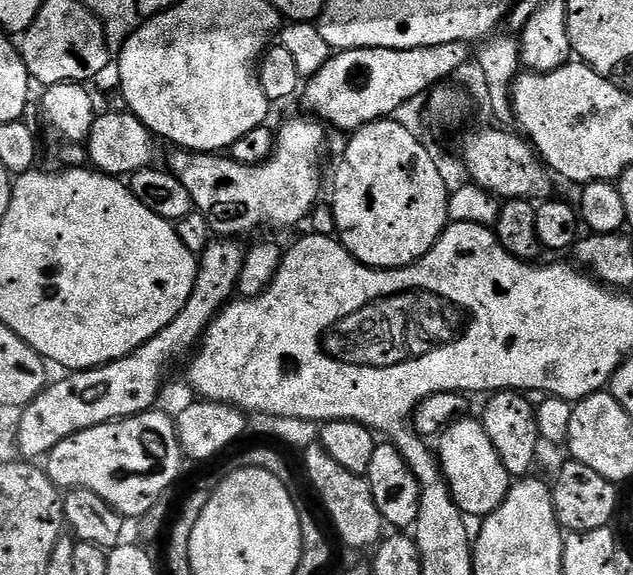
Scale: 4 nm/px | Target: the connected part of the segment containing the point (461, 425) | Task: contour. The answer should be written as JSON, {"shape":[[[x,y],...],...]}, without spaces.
{"shape":[[[470,417],[459,418],[442,433],[436,442],[436,453],[448,488],[463,515],[475,514],[475,519],[481,520],[500,508],[511,488],[512,475],[504,468],[496,448],[492,448],[492,440],[488,440],[488,432],[484,432],[481,421]]]}

